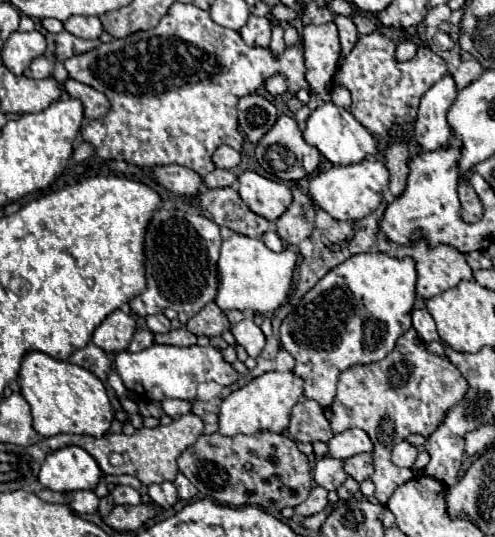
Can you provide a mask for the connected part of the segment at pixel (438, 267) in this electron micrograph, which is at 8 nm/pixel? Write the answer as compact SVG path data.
M417 238L409 246L393 244L389 254L397 256L397 258L403 258L403 256L415 258L415 264L417 264L417 296L421 296L425 300L433 298L437 294L443 294L449 288L455 288L461 280L473 280L473 270L469 268L465 254L447 246L447 244L437 244L433 248L433 246L429 246L429 242L425 238Z

